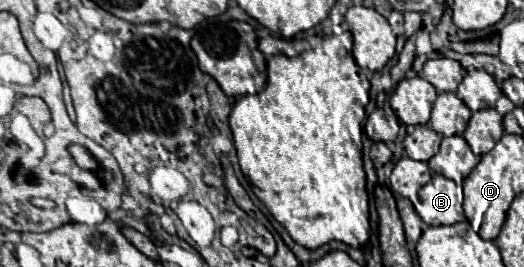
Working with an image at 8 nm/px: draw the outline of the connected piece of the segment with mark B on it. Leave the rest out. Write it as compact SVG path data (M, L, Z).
M432 174L432 180L420 188L414 208L428 226L466 222L463 210L463 182L456 184L442 174Z

